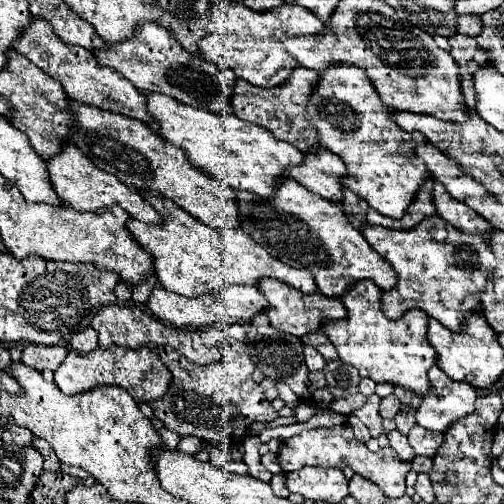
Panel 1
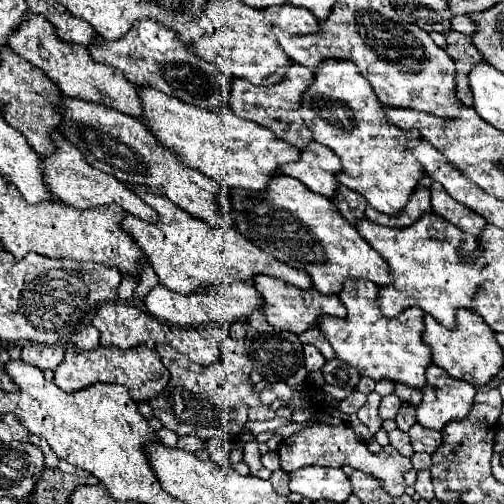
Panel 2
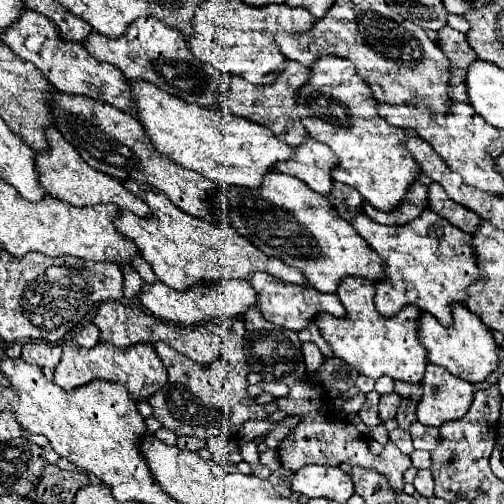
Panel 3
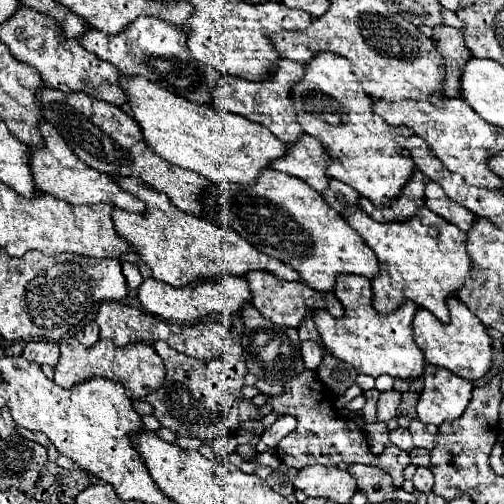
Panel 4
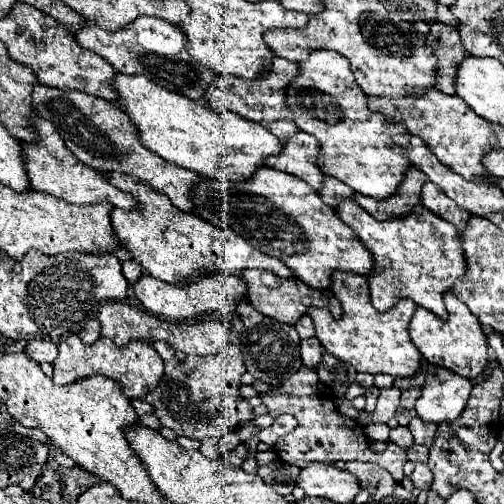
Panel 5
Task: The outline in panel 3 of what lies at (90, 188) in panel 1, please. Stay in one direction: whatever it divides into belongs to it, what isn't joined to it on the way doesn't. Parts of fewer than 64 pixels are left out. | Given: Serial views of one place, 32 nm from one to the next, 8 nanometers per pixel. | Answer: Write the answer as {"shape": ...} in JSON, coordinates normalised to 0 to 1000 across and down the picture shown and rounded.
{"shape":[[[95,254],[95,286],[99,298],[95,302],[79,302],[71,313],[75,325],[75,345],[79,345],[79,365],[91,373],[91,381],[103,393],[115,393],[123,401],[135,401],[143,409],[190,409],[190,405],[230,405],[238,417],[262,421],[278,433],[294,433],[302,429],[294,405],[286,397],[278,397],[274,389],[266,389],[262,381],[254,381],[234,357],[226,357],[222,349],[179,333],[159,306],[151,302],[151,294],[143,286],[135,286],[127,278],[127,270],[111,258],[111,254]]]}

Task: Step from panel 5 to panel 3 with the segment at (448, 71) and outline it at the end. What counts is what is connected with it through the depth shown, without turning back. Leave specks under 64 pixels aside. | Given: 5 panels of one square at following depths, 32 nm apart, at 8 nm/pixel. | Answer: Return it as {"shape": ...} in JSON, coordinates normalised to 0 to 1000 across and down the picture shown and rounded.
{"shape":[[[877,56],[869,63],[869,71],[877,75],[877,103],[897,119],[897,167],[893,167],[893,187],[901,190],[901,198],[909,202],[933,202],[929,198],[929,183],[925,183],[925,143],[929,131],[948,119],[944,103],[937,99],[937,91],[925,79],[925,67],[905,63],[901,56]]]}

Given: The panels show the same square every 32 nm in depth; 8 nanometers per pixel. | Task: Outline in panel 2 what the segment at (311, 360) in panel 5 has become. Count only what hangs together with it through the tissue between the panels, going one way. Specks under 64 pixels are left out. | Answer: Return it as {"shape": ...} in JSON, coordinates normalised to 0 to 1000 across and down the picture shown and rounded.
{"shape":[[[607,683],[607,687],[603,687],[603,710],[607,710],[607,730],[611,730],[615,738],[627,738],[627,734],[635,734],[635,730],[647,722],[643,706],[639,706],[619,683]]]}

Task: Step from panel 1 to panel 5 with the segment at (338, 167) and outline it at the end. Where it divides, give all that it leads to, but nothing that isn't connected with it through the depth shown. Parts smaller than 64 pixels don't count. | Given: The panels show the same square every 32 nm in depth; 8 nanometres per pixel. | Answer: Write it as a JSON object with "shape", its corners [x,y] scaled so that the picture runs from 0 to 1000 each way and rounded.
{"shape":[[[591,262],[587,270],[579,270],[579,278],[563,282],[563,302],[556,302],[556,310],[532,313],[532,329],[591,349],[623,377],[635,377],[643,341],[631,325],[631,306],[635,306],[631,278],[607,262]]]}

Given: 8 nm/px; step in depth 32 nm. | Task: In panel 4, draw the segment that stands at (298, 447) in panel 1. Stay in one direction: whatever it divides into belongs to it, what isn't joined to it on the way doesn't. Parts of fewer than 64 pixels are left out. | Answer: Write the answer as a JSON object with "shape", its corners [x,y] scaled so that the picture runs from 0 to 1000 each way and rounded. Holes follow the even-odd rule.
{"shape":[[[607,734],[603,742],[587,746],[579,754],[579,762],[567,766],[563,782],[536,790],[544,817],[579,821],[579,825],[591,829],[587,853],[575,857],[567,869],[560,869],[552,889],[548,889],[560,921],[571,925],[571,929],[587,929],[587,933],[595,933],[611,921],[643,921],[643,925],[671,925],[675,917],[683,917],[683,921],[726,921],[726,925],[746,925],[746,929],[762,933],[766,940],[774,940],[778,964],[798,968],[798,956],[802,956],[798,937],[813,921],[813,905],[806,897],[794,897],[794,889],[786,889],[776,877],[764,885],[762,897],[754,905],[738,901],[730,881],[726,881],[726,861],[706,845],[702,833],[671,829],[659,813],[655,790],[659,786],[647,774],[647,766],[635,754],[627,762],[627,746],[623,746],[619,734]],[[623,778],[627,778],[627,794],[615,794]]]}

